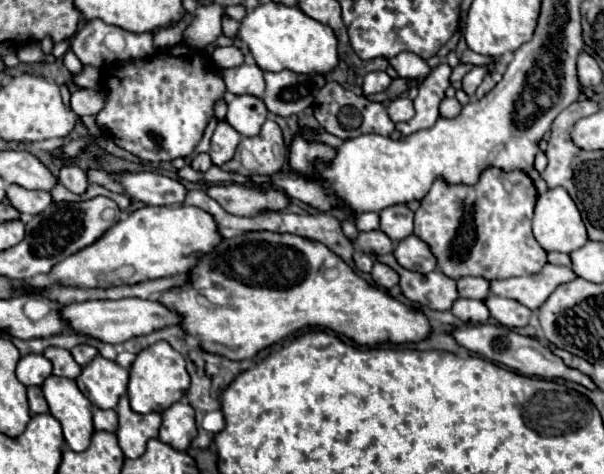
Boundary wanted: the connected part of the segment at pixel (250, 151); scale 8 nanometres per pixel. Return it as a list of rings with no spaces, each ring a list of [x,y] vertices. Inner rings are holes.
[[[266,120],[258,136],[242,138],[234,158],[222,168],[226,172],[232,170],[244,176],[272,176],[284,168],[284,162],[286,144],[282,132],[274,120]]]

